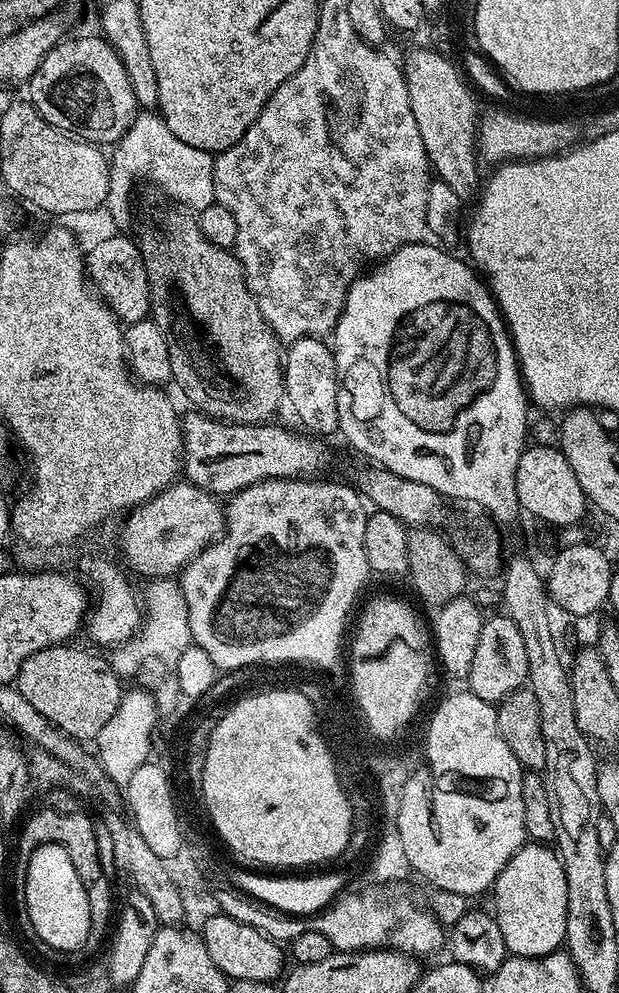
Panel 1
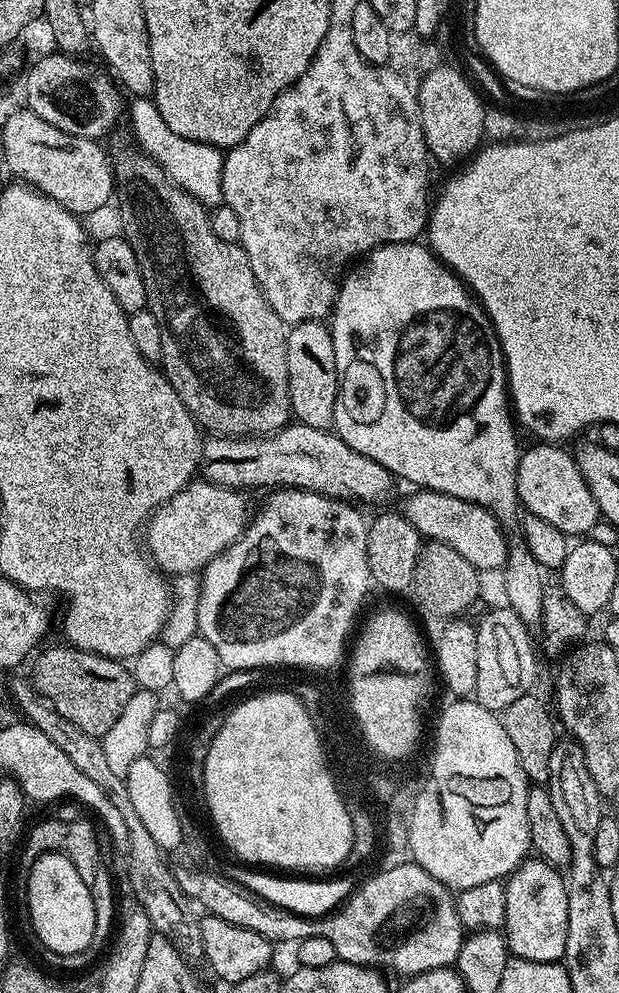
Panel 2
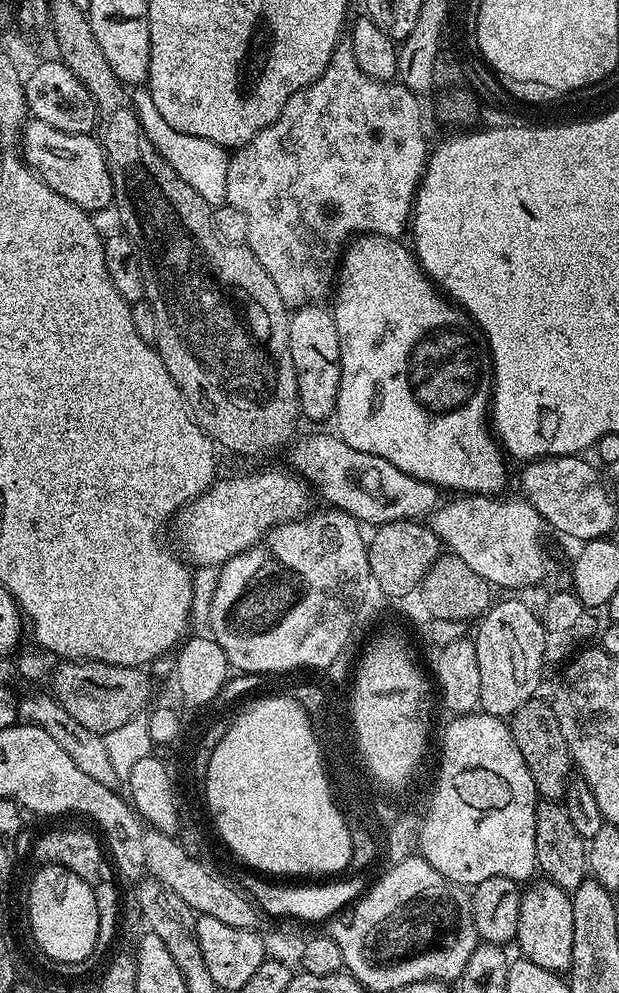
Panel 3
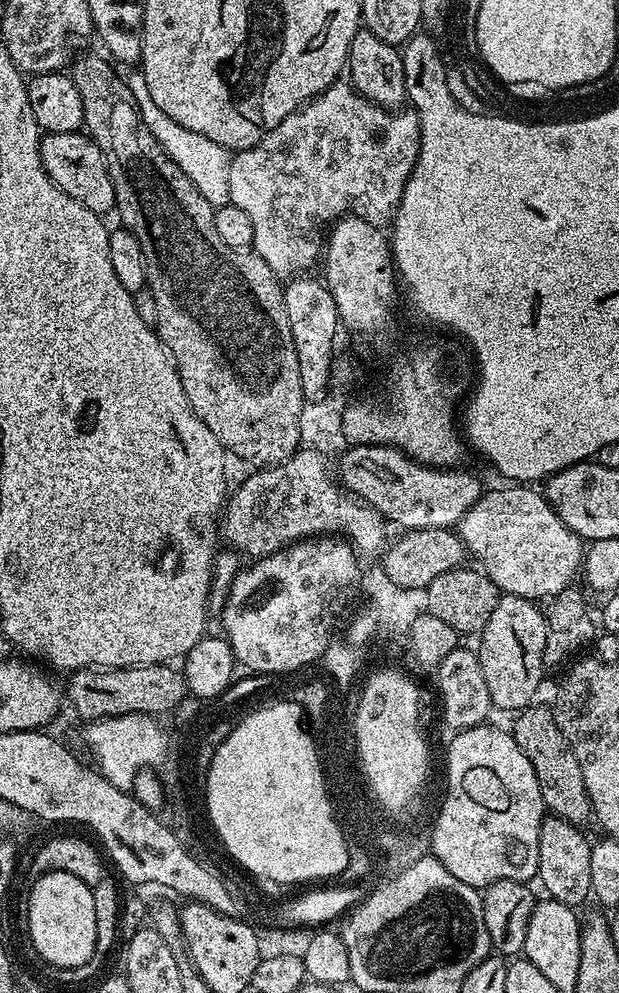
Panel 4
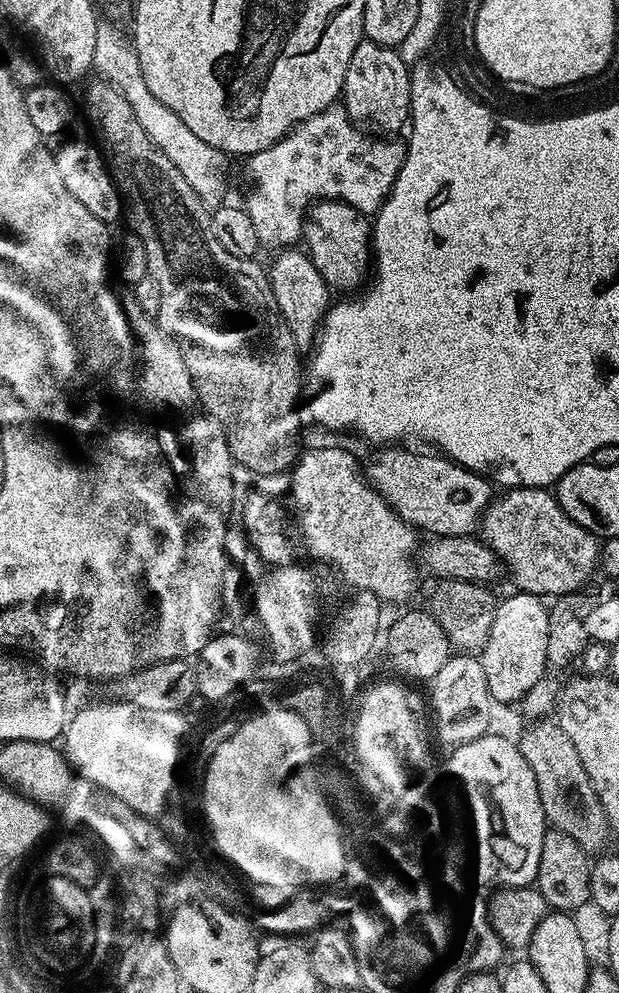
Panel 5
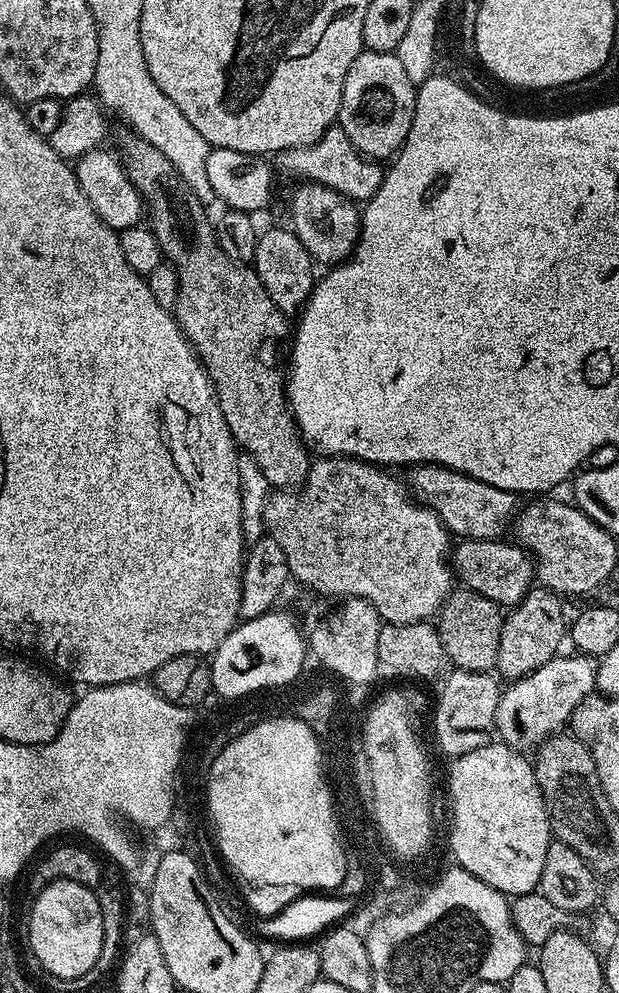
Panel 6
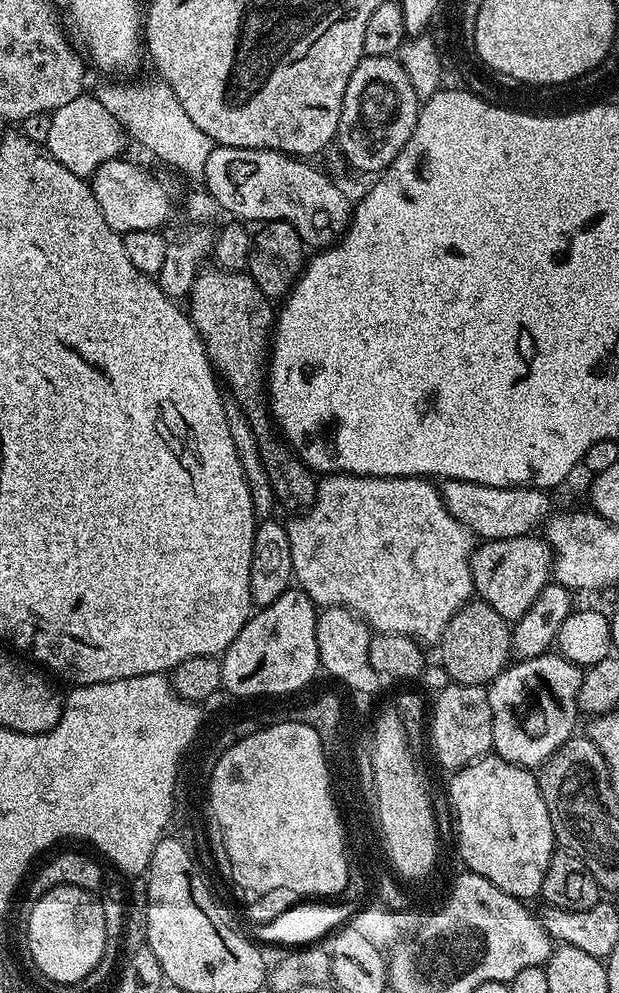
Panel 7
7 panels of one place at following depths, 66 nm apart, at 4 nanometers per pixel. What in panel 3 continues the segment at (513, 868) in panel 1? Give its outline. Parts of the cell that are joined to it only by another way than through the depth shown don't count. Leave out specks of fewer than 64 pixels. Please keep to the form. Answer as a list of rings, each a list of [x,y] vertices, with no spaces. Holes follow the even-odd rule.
[[[543,878],[529,883],[520,893],[514,940],[516,944],[520,943],[519,955],[534,962],[534,966],[542,966],[551,972],[567,973],[572,967],[574,954],[574,906],[571,895]]]

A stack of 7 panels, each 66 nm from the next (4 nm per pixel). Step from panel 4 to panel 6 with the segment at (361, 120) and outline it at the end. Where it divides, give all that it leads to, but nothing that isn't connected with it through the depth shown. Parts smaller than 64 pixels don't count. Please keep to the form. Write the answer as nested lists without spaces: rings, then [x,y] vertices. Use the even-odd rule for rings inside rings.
[[[333,126],[310,146],[301,148],[287,148],[279,153],[280,168],[292,176],[301,176],[304,182],[321,184],[338,194],[348,197],[353,202],[367,202],[384,181],[385,169],[375,160],[363,156],[357,148],[346,138],[346,134],[339,126]]]

